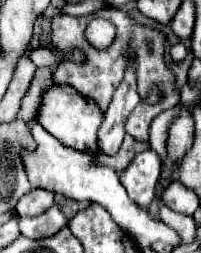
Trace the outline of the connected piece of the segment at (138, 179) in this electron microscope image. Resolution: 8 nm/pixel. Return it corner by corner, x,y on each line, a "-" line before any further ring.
155,150
137,154
133,162
119,172
119,180
125,186
129,198
139,206
149,206
153,202
157,178
159,178
159,156

